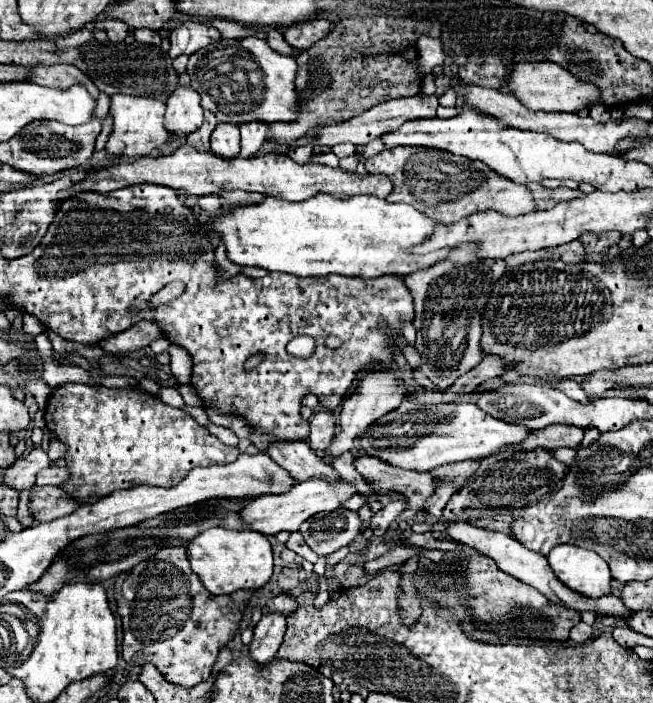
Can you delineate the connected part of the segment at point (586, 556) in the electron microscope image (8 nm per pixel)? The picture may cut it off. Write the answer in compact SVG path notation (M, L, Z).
M556 545L548 555L554 575L584 597L610 595L610 567L594 551L576 545Z

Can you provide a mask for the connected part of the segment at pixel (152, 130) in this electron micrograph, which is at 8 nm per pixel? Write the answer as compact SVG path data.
M116 95L110 103L110 115L114 119L112 133L106 143L106 151L110 155L126 155L126 157L144 157L150 151L164 145L172 135L164 129L162 117L164 117L166 105L158 99L148 97L132 97L132 95Z

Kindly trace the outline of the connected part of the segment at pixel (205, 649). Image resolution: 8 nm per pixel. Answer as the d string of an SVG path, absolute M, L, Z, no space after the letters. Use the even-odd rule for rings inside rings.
M184 547L160 549L152 559L120 573L114 583L114 599L124 633L122 657L138 667L152 663L166 681L182 687L206 681L220 649L236 637L250 597L250 591L220 597L208 593L190 569Z

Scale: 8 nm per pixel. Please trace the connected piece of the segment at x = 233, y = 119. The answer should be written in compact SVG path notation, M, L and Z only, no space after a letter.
M258 37L244 39L222 39L212 43L188 61L188 75L192 89L202 97L202 107L212 111L218 123L244 125L252 121L260 123L290 123L298 119L298 93L296 93L296 59L284 57L268 47Z

